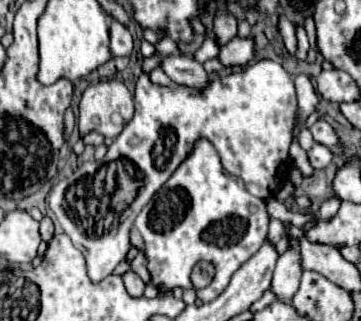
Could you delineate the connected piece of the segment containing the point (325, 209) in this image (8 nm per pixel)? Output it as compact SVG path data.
M330 198L330 200L326 200L326 202L320 206L318 220L322 220L322 222L328 222L328 220L332 220L332 218L338 214L340 202L342 202L340 198Z

